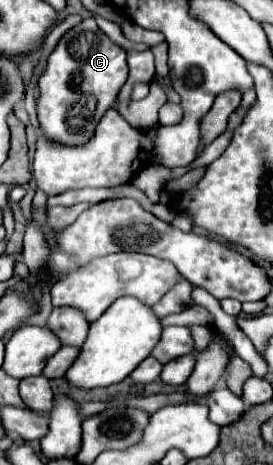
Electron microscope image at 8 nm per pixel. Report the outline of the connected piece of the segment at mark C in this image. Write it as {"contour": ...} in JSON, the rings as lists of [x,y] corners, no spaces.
{"contour":[[[85,18],[79,26],[63,34],[53,54],[49,54],[45,72],[39,78],[41,96],[37,108],[43,134],[53,142],[69,146],[85,144],[93,136],[93,130],[105,110],[113,108],[125,82],[125,50],[107,38],[107,34],[97,26],[95,18]]]}

